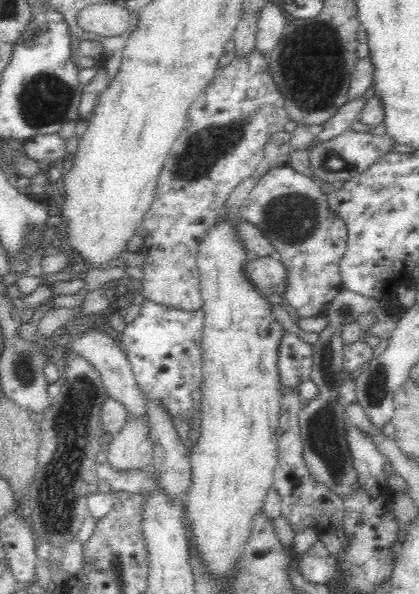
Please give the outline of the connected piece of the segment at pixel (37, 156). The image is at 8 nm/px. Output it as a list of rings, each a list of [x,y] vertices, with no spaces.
[[[58,132],[30,136],[22,142],[27,157],[42,165],[48,166],[58,159],[66,160],[66,142]]]

